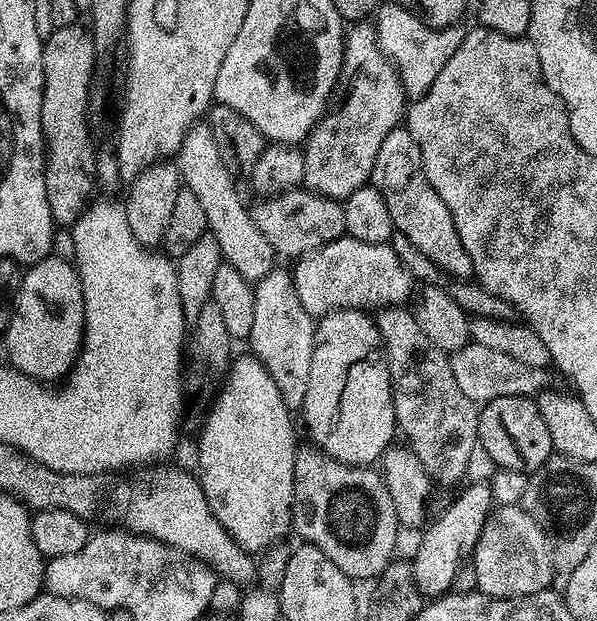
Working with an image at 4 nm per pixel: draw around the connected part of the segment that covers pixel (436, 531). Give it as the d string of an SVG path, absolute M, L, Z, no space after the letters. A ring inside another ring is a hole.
M490 484L471 485L468 489L458 490L459 498L422 530L423 542L415 549L415 557L410 558L411 570L415 585L423 593L424 598L434 599L443 596L455 584L457 571L472 560L477 539L481 539L481 531L491 514L493 502Z

